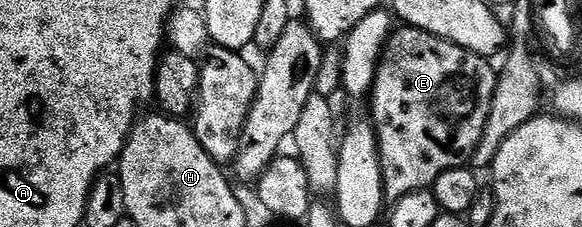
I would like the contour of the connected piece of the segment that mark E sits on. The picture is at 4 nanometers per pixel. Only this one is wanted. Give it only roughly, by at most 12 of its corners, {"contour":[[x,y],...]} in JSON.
{"contour":[[392,30],[369,96],[383,194],[474,156],[497,78]]}

